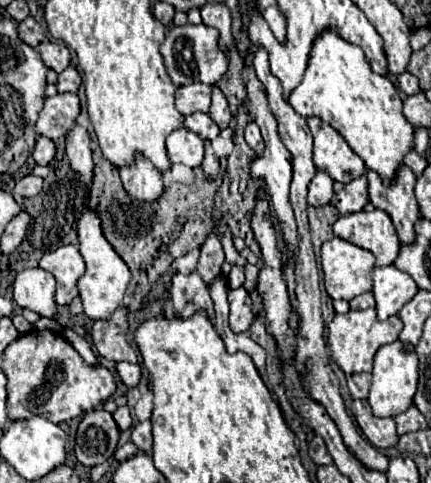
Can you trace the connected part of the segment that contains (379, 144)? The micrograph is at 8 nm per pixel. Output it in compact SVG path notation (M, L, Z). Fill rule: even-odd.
M332 31L316 39L304 79L292 91L288 103L302 117L320 117L330 123L364 161L366 169L376 171L384 179L384 185L394 183L406 153L414 149L414 127L404 119L396 85L370 69L360 47L340 39Z

